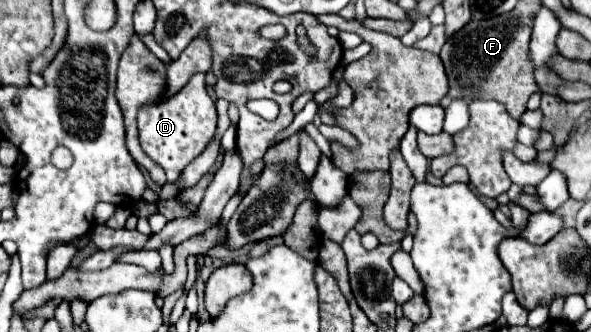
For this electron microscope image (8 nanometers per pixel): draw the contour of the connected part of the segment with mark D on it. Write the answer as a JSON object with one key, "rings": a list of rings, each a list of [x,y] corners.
{"rings":[[[195,74],[189,84],[167,102],[141,106],[137,114],[137,128],[147,156],[165,170],[167,182],[175,182],[181,170],[193,162],[215,136],[217,110],[205,90],[205,74]]]}

